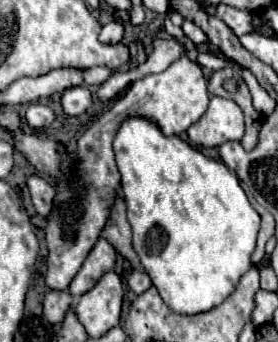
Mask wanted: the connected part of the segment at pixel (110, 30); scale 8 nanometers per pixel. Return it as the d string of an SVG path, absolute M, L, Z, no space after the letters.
M107 23L99 35L99 39L103 43L119 43L123 39L123 31L125 27L121 23Z

